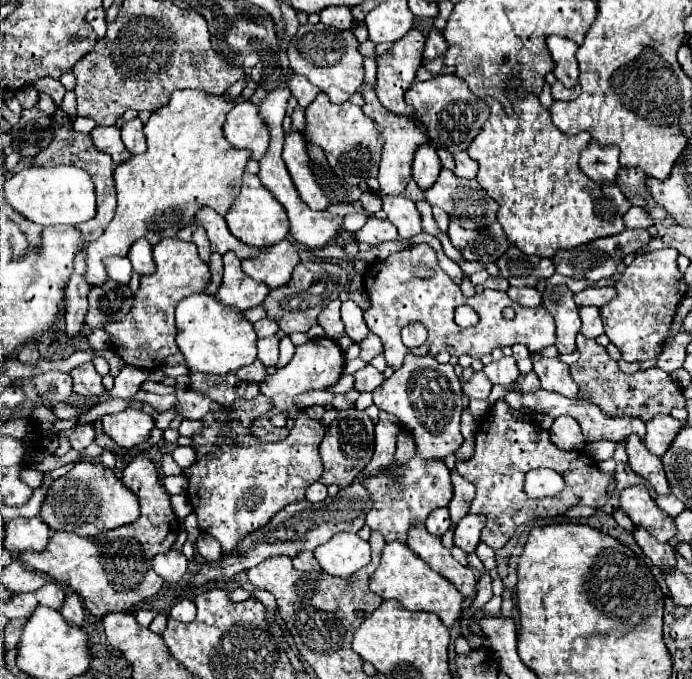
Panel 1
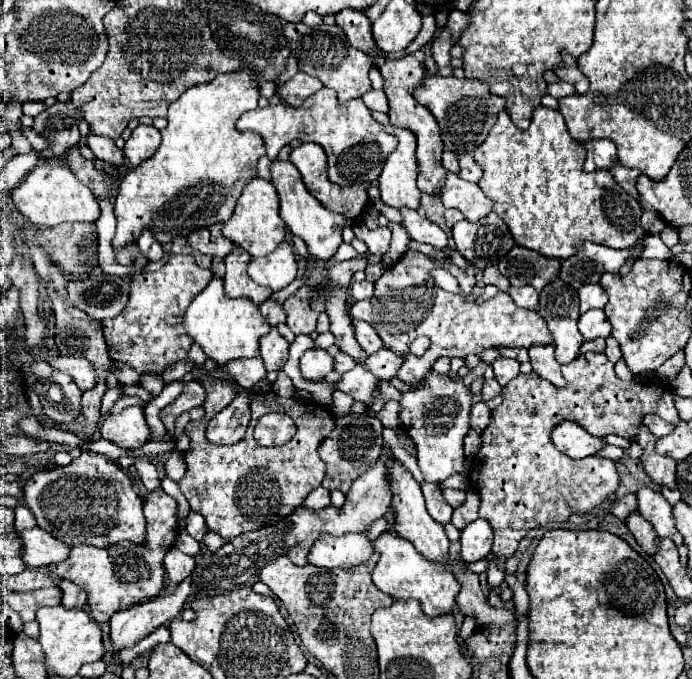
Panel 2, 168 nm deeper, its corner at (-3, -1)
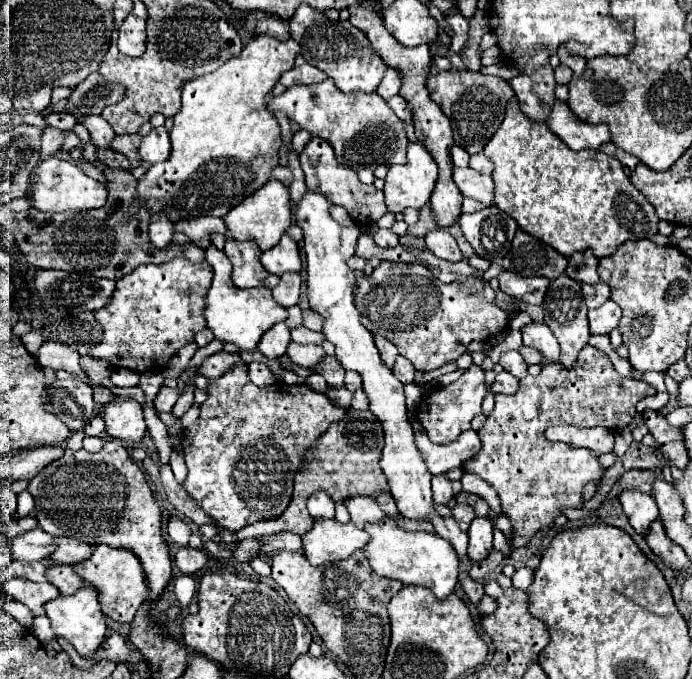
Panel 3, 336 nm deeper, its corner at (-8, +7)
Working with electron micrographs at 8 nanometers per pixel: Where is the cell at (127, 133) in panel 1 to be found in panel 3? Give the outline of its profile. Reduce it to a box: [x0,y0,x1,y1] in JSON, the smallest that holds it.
[140,126,170,164]

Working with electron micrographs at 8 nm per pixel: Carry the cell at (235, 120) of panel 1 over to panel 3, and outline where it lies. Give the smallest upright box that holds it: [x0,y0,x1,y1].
[266,78,408,170]

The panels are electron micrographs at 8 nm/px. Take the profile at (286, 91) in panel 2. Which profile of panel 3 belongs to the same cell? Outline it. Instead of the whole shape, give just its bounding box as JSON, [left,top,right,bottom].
[280,64,328,88]

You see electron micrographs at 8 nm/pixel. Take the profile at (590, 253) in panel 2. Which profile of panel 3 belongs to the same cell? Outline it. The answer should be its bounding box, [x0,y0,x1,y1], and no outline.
[566,248,600,284]

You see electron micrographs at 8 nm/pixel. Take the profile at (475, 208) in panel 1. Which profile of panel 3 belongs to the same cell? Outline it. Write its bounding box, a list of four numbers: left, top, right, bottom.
[454,168,494,206]

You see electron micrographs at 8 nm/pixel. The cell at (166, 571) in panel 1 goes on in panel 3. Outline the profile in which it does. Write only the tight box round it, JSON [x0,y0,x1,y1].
[174,546,206,574]

